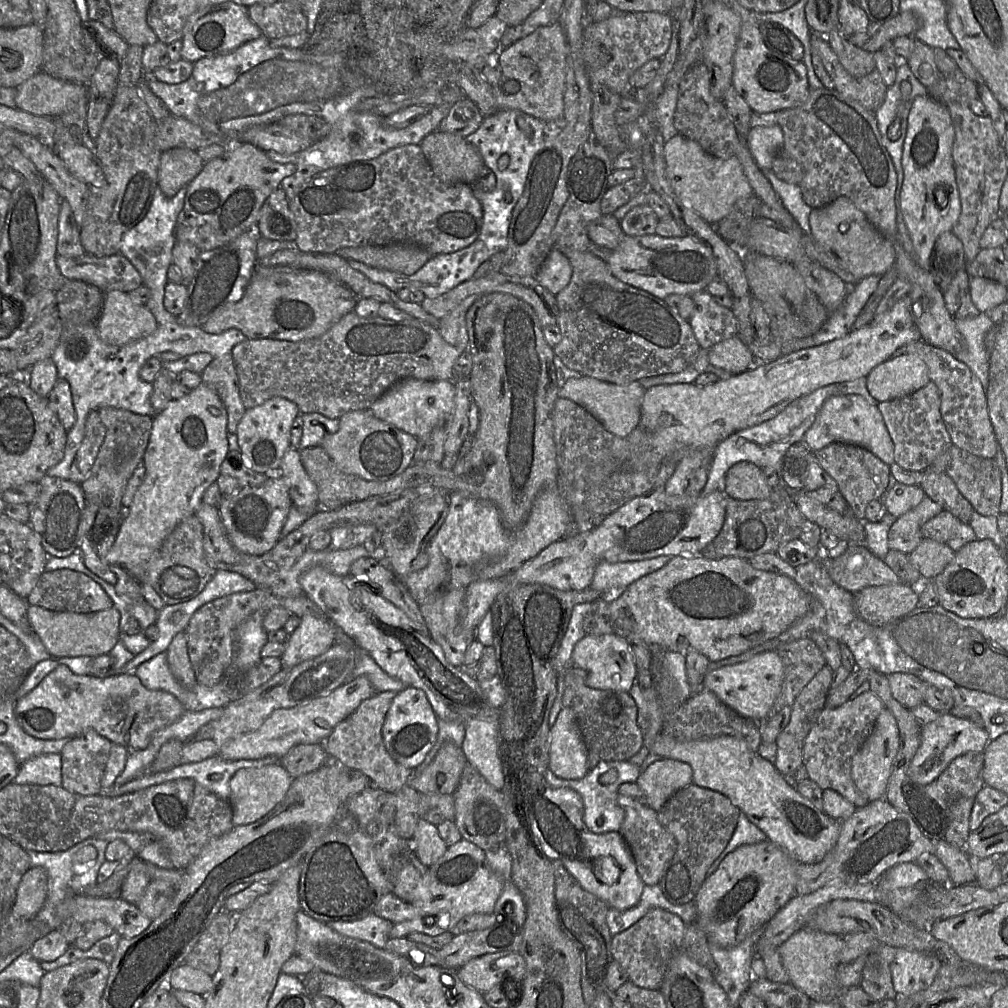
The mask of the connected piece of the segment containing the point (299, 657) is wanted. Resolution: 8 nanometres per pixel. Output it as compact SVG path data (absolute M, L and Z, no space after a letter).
M305 614L300 619L298 627L288 635L285 644L285 650L280 656L282 667L291 668L315 658L326 652L334 643L338 628L327 617L322 615Z

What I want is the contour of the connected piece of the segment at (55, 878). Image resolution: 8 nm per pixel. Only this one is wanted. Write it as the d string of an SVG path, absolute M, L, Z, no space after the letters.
M91 837L83 840L66 851L37 852L28 851L31 867L42 867L48 874L48 895L44 907L33 918L36 921L48 920L51 927L60 928L61 920L57 915L57 906L67 897L83 894L84 890L95 885L98 881L98 872L106 861L105 851L108 842Z

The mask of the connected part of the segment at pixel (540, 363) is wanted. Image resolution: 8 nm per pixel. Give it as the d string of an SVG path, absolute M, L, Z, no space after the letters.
M493 292L480 297L466 313L468 334L467 352L472 358L469 386L472 400L479 409L479 426L473 437L471 449L459 457L452 468L426 461L413 464L403 473L385 481L365 480L340 471L321 446L306 447L299 451L300 460L318 489L320 509L337 510L346 504L386 495L406 488L432 485L452 492L470 493L472 496L494 504L508 531L519 528L526 520L538 494L549 484L557 482L558 465L554 441L553 409L558 397L553 349L545 340L543 327L525 301L510 294Z

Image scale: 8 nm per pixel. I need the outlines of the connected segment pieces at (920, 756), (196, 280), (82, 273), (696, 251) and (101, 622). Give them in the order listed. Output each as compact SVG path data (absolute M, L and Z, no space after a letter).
M940 713L933 721L921 725L920 745L908 768L908 776L919 785L934 781L956 757L968 752L980 753L989 743L988 732L983 726L958 718L950 713Z
M257 223L237 238L207 251L201 251L200 263L187 286L185 305L176 317L178 324L186 327L201 327L218 310L242 299L252 279L258 262L257 242L261 237Z
M120 252L108 256L84 253L77 257L58 254L56 264L67 280L95 285L104 294L114 290L129 293L143 285L137 269Z
M657 234L624 235L618 246L610 251L605 263L622 282L662 300L670 294L692 296L706 290L708 284L718 276L716 261L710 249L690 236L666 238Z
M37 605L28 607L31 628L53 657L91 657L94 659L109 654L120 638L122 639L120 618L120 612L114 607L94 613L56 612Z

